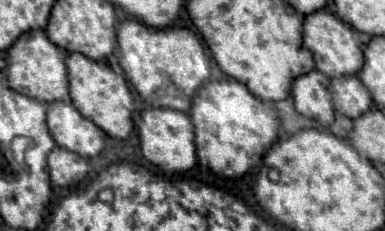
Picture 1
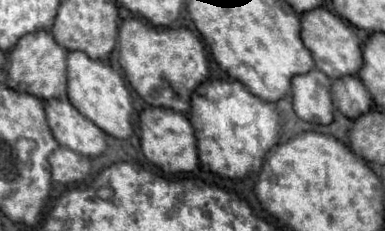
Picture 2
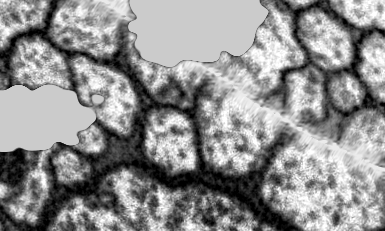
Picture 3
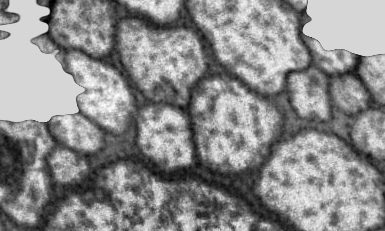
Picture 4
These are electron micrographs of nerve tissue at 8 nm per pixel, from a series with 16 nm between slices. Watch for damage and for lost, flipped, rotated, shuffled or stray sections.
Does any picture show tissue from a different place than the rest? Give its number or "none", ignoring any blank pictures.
none

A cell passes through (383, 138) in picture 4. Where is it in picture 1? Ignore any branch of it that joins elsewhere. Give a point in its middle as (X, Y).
(377, 137)

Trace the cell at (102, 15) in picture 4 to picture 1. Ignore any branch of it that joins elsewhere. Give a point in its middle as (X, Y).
(84, 22)

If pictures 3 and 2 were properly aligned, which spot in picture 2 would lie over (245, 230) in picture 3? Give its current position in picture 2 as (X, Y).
(243, 226)

